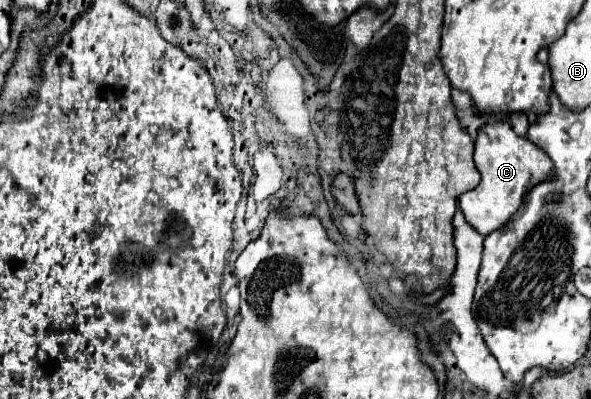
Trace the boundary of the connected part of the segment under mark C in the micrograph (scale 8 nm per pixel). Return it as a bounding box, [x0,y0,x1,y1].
[459,120,555,236]

